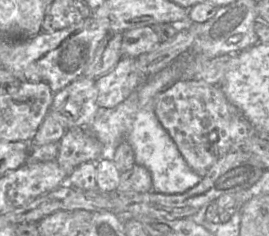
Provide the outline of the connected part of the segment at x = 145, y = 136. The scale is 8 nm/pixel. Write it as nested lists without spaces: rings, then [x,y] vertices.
[[[137,89],[114,108],[100,108],[88,129],[103,144],[107,152],[113,151],[121,141],[127,141],[135,155],[135,164],[144,166],[152,175],[152,190],[161,194],[182,194],[196,186],[202,177],[186,163],[169,133],[161,125],[154,110],[155,100],[141,105]]]

